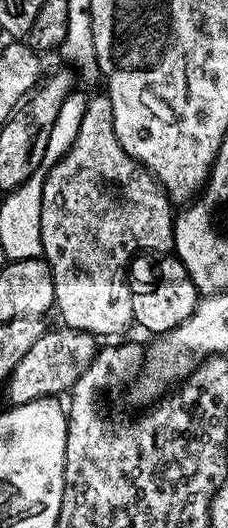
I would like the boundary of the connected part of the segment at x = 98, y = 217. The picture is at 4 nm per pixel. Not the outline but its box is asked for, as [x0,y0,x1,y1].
[39,94,175,338]

